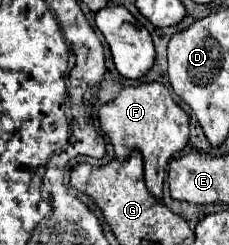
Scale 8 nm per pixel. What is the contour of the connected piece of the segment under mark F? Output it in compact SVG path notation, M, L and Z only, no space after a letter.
M140 83L124 87L118 97L98 109L100 127L112 139L118 159L126 159L132 149L138 149L144 159L144 179L146 187L158 199L162 197L162 183L166 165L172 155L186 147L190 123L184 109L172 99L170 89L164 83Z

